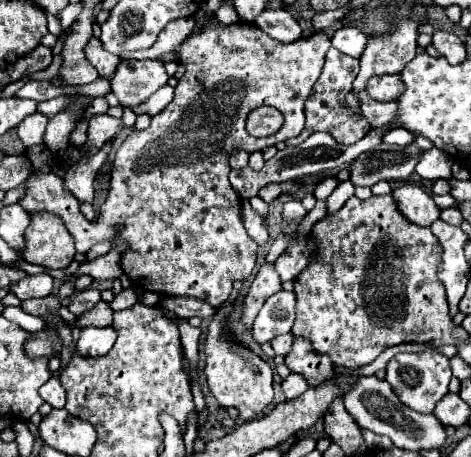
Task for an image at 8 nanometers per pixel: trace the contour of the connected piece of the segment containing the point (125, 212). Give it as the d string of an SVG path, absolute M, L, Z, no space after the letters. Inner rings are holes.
M208 19L202 31L196 31L194 37L188 37L176 49L178 61L186 65L186 73L176 85L172 103L152 117L148 129L132 131L118 147L112 169L112 187L106 203L102 205L96 221L80 221L80 237L78 217L82 215L78 213L78 201L66 193L62 179L54 171L32 173L28 177L28 193L20 199L20 205L28 213L56 213L74 237L78 253L86 253L94 243L102 241L110 241L112 245L126 243L128 253L124 253L122 271L136 287L166 297L188 295L202 299L212 307L220 307L228 299L232 283L236 279L250 277L258 251L258 245L248 237L242 225L242 201L228 181L228 159L236 149L262 151L278 141L286 141L302 133L304 103L320 75L328 49L330 39L322 31L292 43L280 43L254 23L232 23L224 27L214 19ZM260 105L276 107L284 115L284 125L274 135L256 139L244 131L244 121L246 115Z

